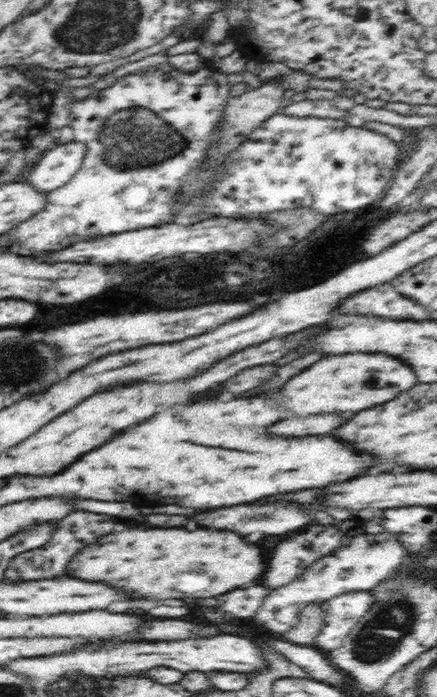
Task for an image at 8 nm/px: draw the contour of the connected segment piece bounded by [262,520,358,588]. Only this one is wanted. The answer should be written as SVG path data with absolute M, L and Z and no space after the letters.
M328 520L326 524L322 524L322 522L314 522L312 526L306 526L304 532L294 534L292 538L282 540L282 542L274 548L274 552L272 552L272 556L270 556L268 564L266 564L266 570L264 570L262 582L264 582L268 588L284 586L284 584L292 582L298 574L302 574L302 572L304 572L310 564L314 564L318 558L330 554L332 550L336 550L336 548L340 548L340 546L348 546L352 537L357 533L358 525L354 520L345 520L342 530L342 528L340 529L339 527L340 524L342 525L342 522L337 523L336 520Z

